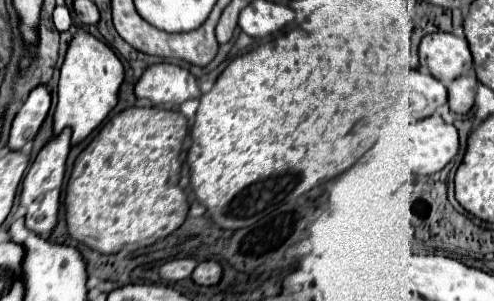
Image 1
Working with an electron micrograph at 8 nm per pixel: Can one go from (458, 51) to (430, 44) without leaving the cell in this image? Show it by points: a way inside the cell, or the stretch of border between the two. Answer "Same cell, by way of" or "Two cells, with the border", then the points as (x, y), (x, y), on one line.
Same cell, by way of (446, 40)

